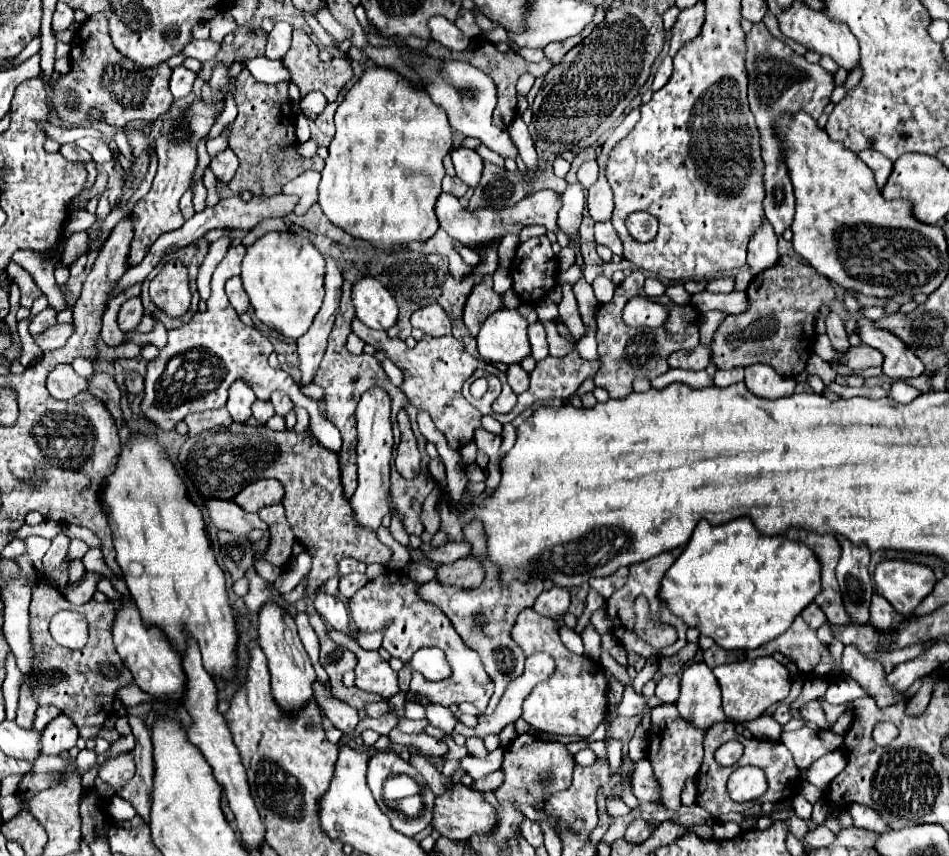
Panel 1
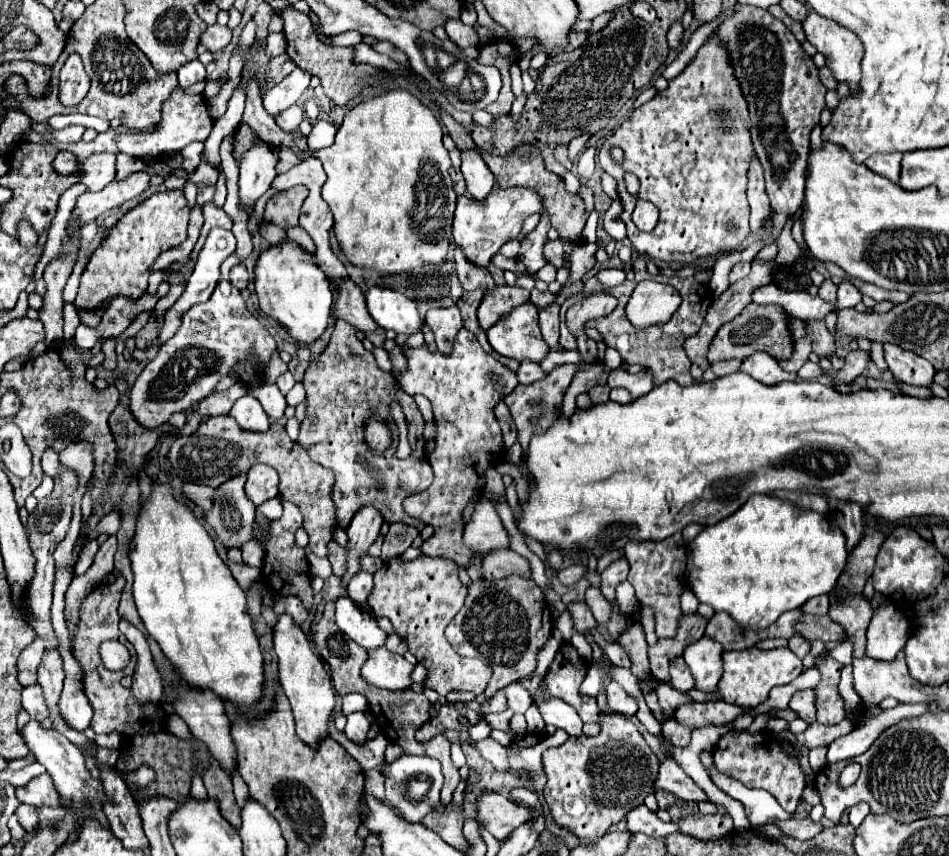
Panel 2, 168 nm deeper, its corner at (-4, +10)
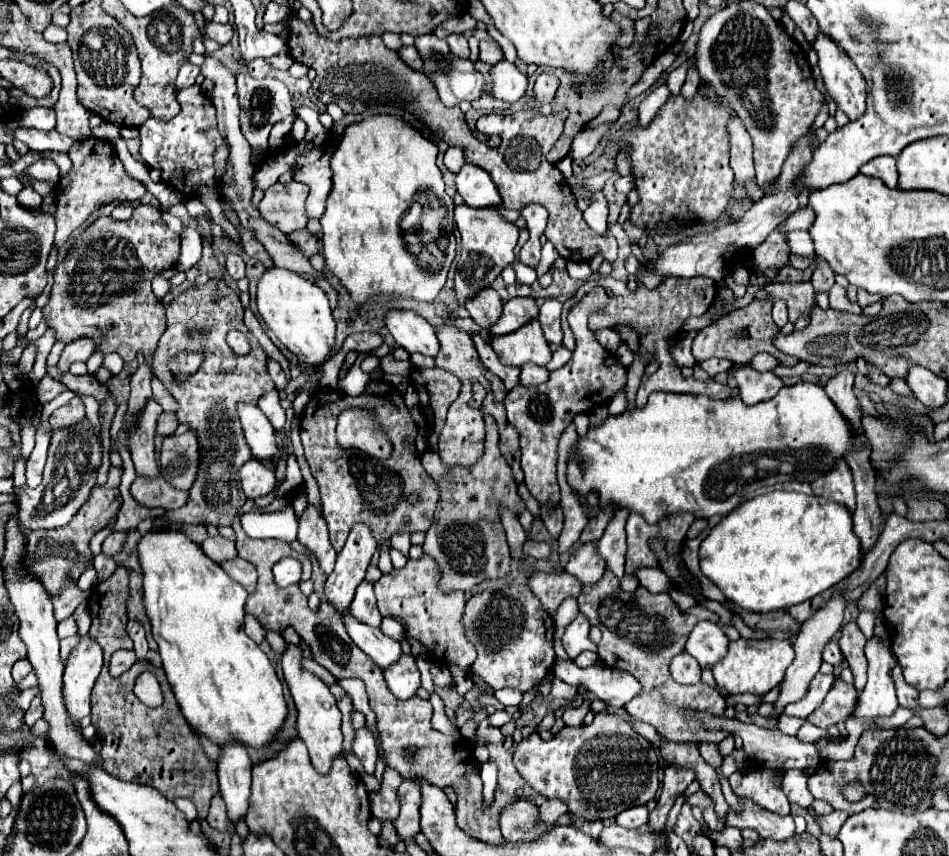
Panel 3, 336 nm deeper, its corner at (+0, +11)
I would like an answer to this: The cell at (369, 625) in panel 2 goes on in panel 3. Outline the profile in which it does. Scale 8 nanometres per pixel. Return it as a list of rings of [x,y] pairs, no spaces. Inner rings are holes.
[[[349,610],[343,614],[343,620],[345,620],[347,632],[353,638],[353,642],[365,654],[369,654],[375,660],[375,664],[379,664],[381,668],[389,668],[389,666],[393,666],[393,662],[397,662],[397,658],[401,658],[401,654],[403,654],[401,644],[397,640],[385,636],[379,628],[357,622],[349,614]]]

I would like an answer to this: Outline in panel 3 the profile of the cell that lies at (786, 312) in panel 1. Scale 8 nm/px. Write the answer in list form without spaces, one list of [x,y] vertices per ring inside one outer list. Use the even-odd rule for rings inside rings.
[[[753,300],[749,306],[709,324],[707,328],[699,330],[695,340],[693,340],[693,356],[697,362],[701,360],[707,360],[707,358],[725,358],[725,360],[731,360],[733,364],[741,366],[741,364],[747,364],[751,362],[751,358],[759,352],[767,352],[771,356],[775,356],[779,360],[781,366],[795,366],[797,364],[797,358],[793,356],[787,356],[783,352],[779,352],[771,342],[773,342],[773,336],[779,332],[779,328],[775,326],[775,322],[771,320],[771,302],[759,302],[759,300]]]

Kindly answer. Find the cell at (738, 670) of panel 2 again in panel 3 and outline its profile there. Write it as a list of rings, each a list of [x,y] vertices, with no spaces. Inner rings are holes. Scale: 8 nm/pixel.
[[[739,638],[735,642],[729,642],[729,652],[725,654],[725,658],[721,658],[721,662],[717,666],[713,666],[713,676],[715,682],[723,688],[727,688],[731,694],[743,694],[743,692],[751,692],[751,694],[767,694],[769,690],[773,690],[785,676],[787,666],[793,662],[793,646],[791,640],[773,640],[773,638],[765,638],[765,640],[745,640]]]

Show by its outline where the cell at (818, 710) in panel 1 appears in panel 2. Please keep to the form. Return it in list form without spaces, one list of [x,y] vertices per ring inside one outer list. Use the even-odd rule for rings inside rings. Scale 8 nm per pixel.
[[[825,650],[815,659],[814,667],[821,674],[821,681],[815,687],[815,691],[817,691],[817,705],[815,705],[817,721],[823,725],[837,725],[845,717],[843,699],[838,691],[843,665],[833,659]]]

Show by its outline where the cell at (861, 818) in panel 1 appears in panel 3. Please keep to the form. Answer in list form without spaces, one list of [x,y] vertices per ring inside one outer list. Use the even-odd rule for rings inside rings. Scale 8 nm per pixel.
[[[831,812],[831,814],[825,814],[825,816],[819,816],[817,818],[817,824],[819,824],[819,828],[821,828],[821,832],[823,834],[827,834],[827,836],[831,836],[831,838],[835,838],[837,836],[837,832],[841,830],[841,826],[845,824],[845,820],[849,818],[849,814],[847,812]]]

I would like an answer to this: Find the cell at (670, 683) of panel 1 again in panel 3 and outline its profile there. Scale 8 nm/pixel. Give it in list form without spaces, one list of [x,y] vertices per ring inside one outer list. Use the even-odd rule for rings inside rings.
[[[681,652],[671,662],[671,676],[679,684],[697,684],[701,680],[701,666],[697,666],[697,660],[691,654]]]

